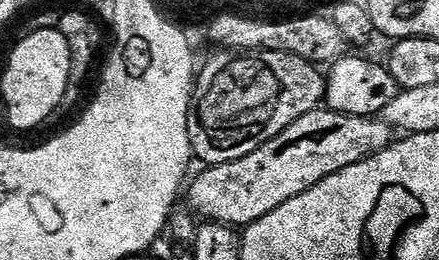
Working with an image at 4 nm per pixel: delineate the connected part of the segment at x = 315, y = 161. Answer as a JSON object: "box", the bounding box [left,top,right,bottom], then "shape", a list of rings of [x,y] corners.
{"box":[186,107,394,227],"shape":[[[321,107],[290,123],[286,131],[262,143],[258,151],[250,151],[250,155],[242,155],[242,159],[230,163],[201,168],[201,173],[191,178],[192,186],[191,181],[187,186],[186,202],[195,216],[205,222],[247,227],[282,207],[282,203],[310,191],[310,187],[322,183],[322,179],[344,166],[365,161],[389,149],[393,140],[394,129],[379,116],[348,117]]]}

